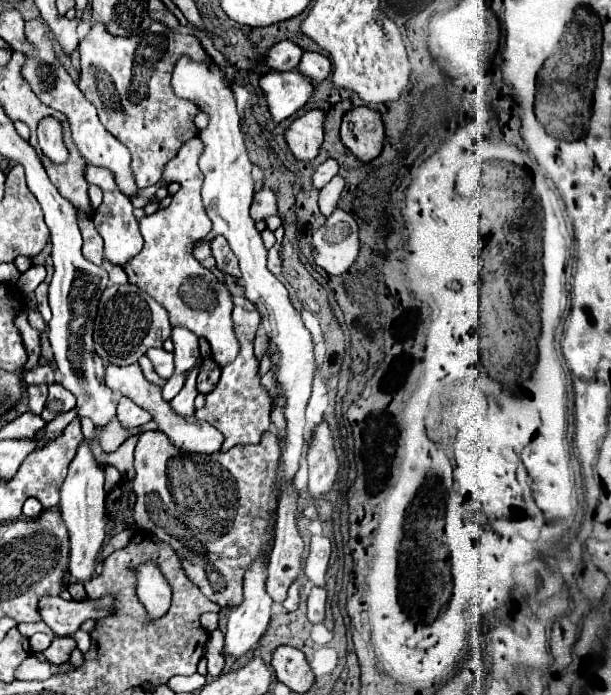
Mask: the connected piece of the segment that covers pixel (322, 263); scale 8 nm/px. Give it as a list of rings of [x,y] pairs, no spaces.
[[[337,208],[321,228],[313,232],[313,262],[329,274],[343,274],[359,254],[359,228],[351,214]]]

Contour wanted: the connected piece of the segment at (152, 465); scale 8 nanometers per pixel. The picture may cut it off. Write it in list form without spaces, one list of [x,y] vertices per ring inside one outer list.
[[[159,430],[143,432],[137,440],[137,476],[133,482],[133,490],[137,494],[137,502],[133,508],[135,524],[153,532],[159,540],[171,544],[183,560],[183,568],[193,584],[197,584],[199,590],[221,608],[237,606],[239,600],[243,600],[243,572],[247,570],[247,564],[251,564],[251,560],[255,560],[255,556],[259,556],[263,546],[269,542],[267,526],[273,520],[271,510],[275,508],[275,494],[271,492],[271,484],[275,482],[277,460],[279,448],[273,432],[265,432],[263,440],[255,446],[235,446],[225,454],[185,454],[175,448]]]

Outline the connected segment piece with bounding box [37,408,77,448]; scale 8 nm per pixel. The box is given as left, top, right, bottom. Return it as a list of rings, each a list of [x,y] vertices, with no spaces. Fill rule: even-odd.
[[[73,408],[73,410],[63,413],[63,416],[57,416],[53,422],[49,422],[49,424],[45,426],[45,434],[43,434],[43,438],[37,442],[37,448],[43,448],[43,446],[49,444],[51,440],[55,440],[55,438],[65,430],[65,426],[76,417],[77,414],[75,408]]]

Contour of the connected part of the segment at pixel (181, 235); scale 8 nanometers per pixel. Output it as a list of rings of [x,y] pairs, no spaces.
[[[191,138],[175,154],[175,158],[171,158],[165,164],[161,182],[177,182],[181,188],[177,190],[177,194],[165,210],[159,210],[153,216],[147,216],[139,222],[143,250],[137,256],[133,256],[123,268],[131,284],[137,284],[149,296],[153,296],[163,308],[167,308],[171,316],[171,326],[187,328],[195,332],[199,338],[205,338],[211,344],[215,362],[223,366],[239,354],[239,344],[235,340],[231,322],[231,292],[211,270],[203,268],[193,256],[195,244],[203,240],[211,230],[211,220],[207,220],[207,214],[203,212],[203,204],[199,200],[199,188],[203,184],[203,174],[199,172],[197,164],[199,152],[203,152],[201,140]]]

